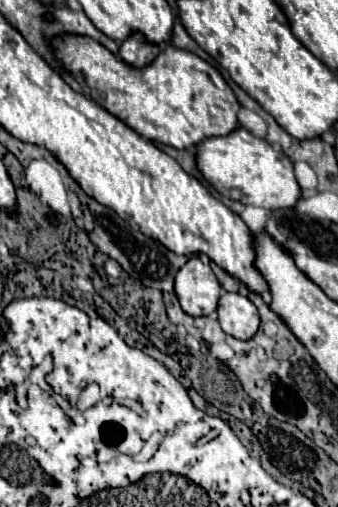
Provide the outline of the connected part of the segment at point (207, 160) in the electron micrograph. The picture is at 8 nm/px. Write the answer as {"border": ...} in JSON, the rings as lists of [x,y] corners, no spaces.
{"border":[[[237,128],[227,136],[207,138],[201,142],[197,148],[197,166],[221,196],[243,204],[279,210],[293,208],[301,198],[293,162],[283,152],[273,150],[265,138],[253,136],[247,128]]]}

